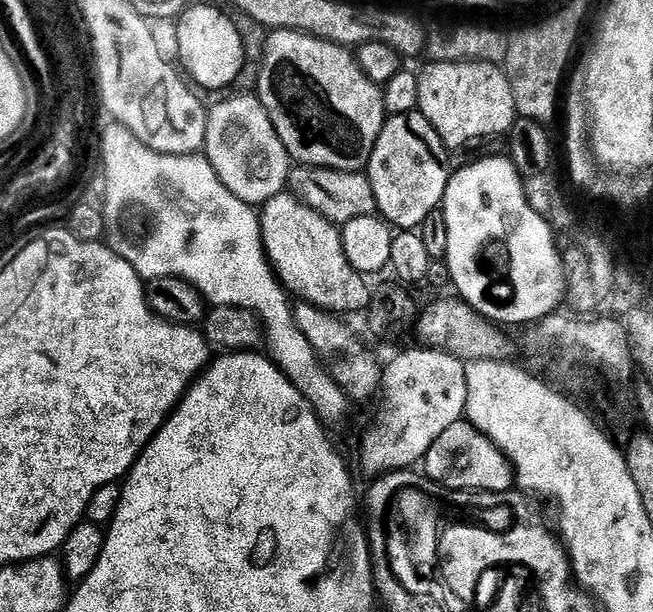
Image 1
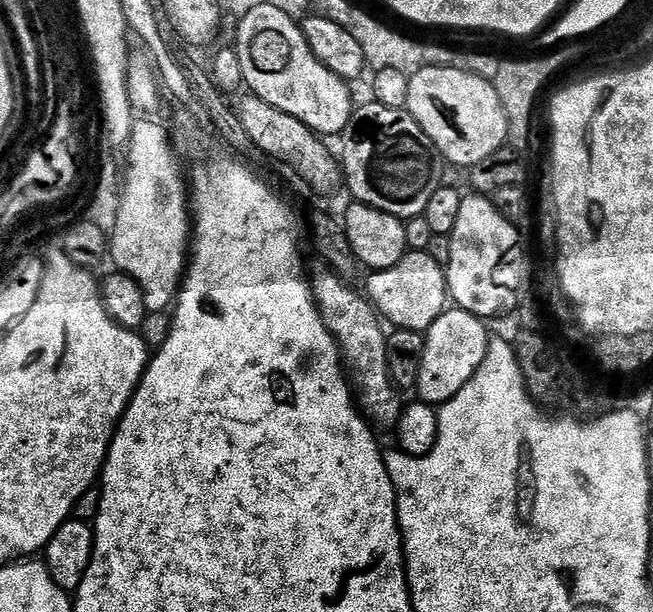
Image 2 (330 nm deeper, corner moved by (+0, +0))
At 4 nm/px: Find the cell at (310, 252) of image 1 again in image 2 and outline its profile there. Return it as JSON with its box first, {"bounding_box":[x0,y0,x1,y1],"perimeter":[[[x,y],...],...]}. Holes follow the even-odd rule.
{"bounding_box":[366,251,449,333],"perimeter":[[[407,251],[394,266],[373,271],[371,276],[372,289],[367,290],[366,296],[377,313],[389,325],[393,324],[393,329],[427,333],[428,327],[449,307],[446,268],[425,251]]]}

